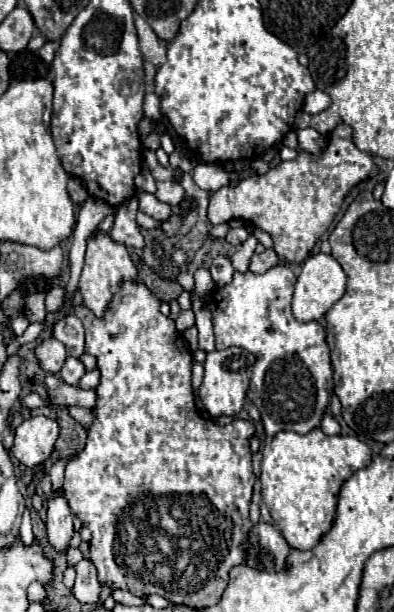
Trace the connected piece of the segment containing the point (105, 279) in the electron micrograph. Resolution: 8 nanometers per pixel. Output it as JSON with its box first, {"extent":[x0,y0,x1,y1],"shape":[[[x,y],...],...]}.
{"extent":[80,232,138,316],"shape":[[[106,232],[104,234],[92,234],[88,238],[88,248],[86,248],[86,262],[80,278],[80,292],[84,298],[84,304],[96,314],[102,316],[108,302],[112,300],[112,294],[118,290],[118,286],[124,280],[136,280],[138,270],[130,260],[130,254],[124,244],[116,244]]]}

